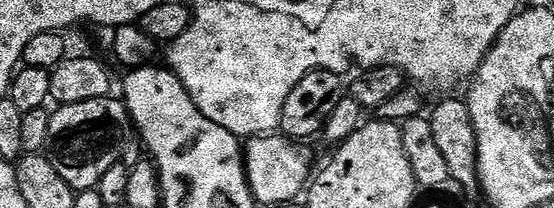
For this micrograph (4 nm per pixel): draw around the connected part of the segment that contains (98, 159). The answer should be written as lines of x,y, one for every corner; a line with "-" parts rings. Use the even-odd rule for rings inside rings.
111,96
85,103
65,103
62,110
65,111
65,135
57,134
50,143
51,150
56,150
54,159
59,164
59,173
75,192
95,190
108,170
125,158
124,146
131,141
132,135
134,139
132,116
123,100
-
96,121
100,123
97,127
-
95,131
104,135
104,143
96,144
92,136

